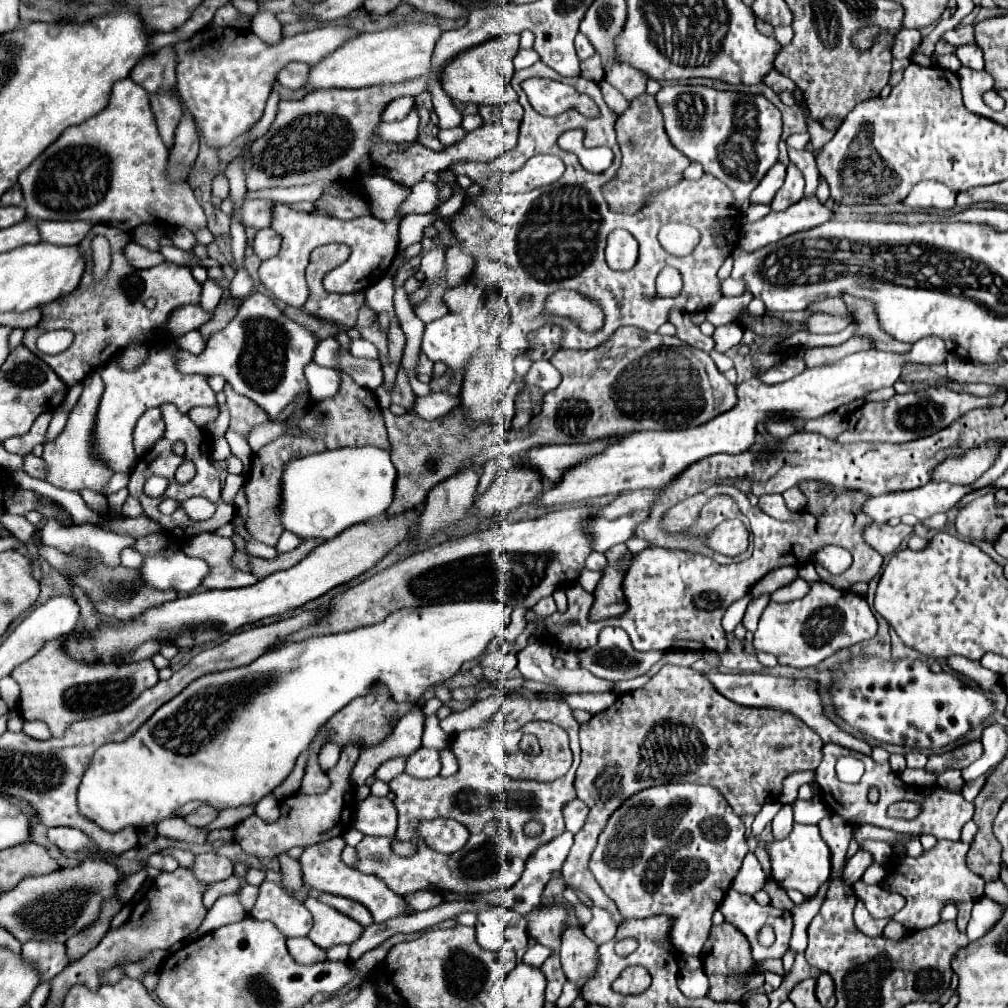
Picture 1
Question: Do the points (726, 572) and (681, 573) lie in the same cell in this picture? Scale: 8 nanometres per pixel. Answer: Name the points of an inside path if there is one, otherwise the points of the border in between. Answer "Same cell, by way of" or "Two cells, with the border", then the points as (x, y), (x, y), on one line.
Same cell, by way of (703, 582)

